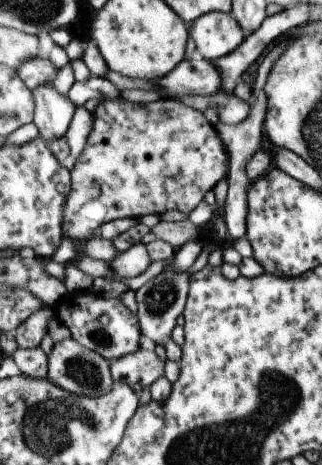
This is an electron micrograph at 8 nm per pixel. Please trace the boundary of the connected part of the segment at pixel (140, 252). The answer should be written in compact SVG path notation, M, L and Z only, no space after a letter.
M141 242L134 244L107 265L120 279L129 279L142 275L154 262L146 245Z

